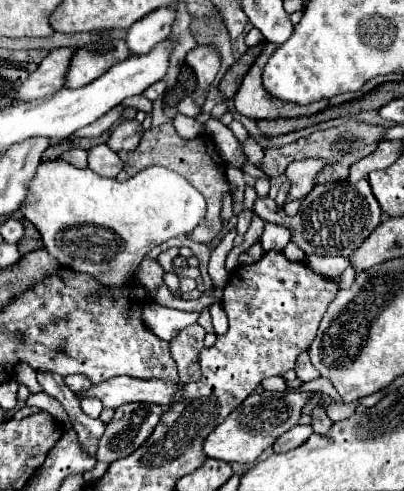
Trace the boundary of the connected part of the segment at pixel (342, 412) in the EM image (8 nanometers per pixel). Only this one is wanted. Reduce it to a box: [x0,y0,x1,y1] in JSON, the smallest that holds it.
[327,401,359,421]

